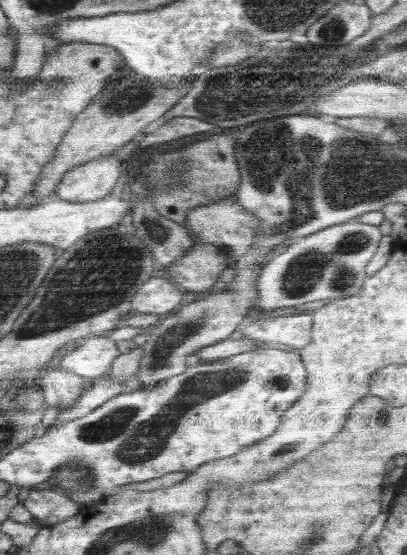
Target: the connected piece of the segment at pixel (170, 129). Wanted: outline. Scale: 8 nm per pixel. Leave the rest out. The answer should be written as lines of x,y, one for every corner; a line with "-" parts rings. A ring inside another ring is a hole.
171,118
154,130
154,132
145,135
139,143
139,148
148,148
148,146
154,146
154,144
170,142
170,140
184,138
184,136
205,133
213,127
208,121
198,120
197,118

